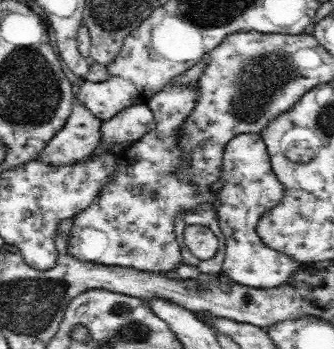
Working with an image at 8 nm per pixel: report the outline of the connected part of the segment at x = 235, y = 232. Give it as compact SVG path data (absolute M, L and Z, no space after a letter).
M260 133L240 134L226 145L219 178L224 184L217 192L215 207L227 244L221 272L238 284L257 289L288 282L296 268L304 264L266 246L255 229L263 214L278 205L284 197L284 185L271 167L271 158Z

